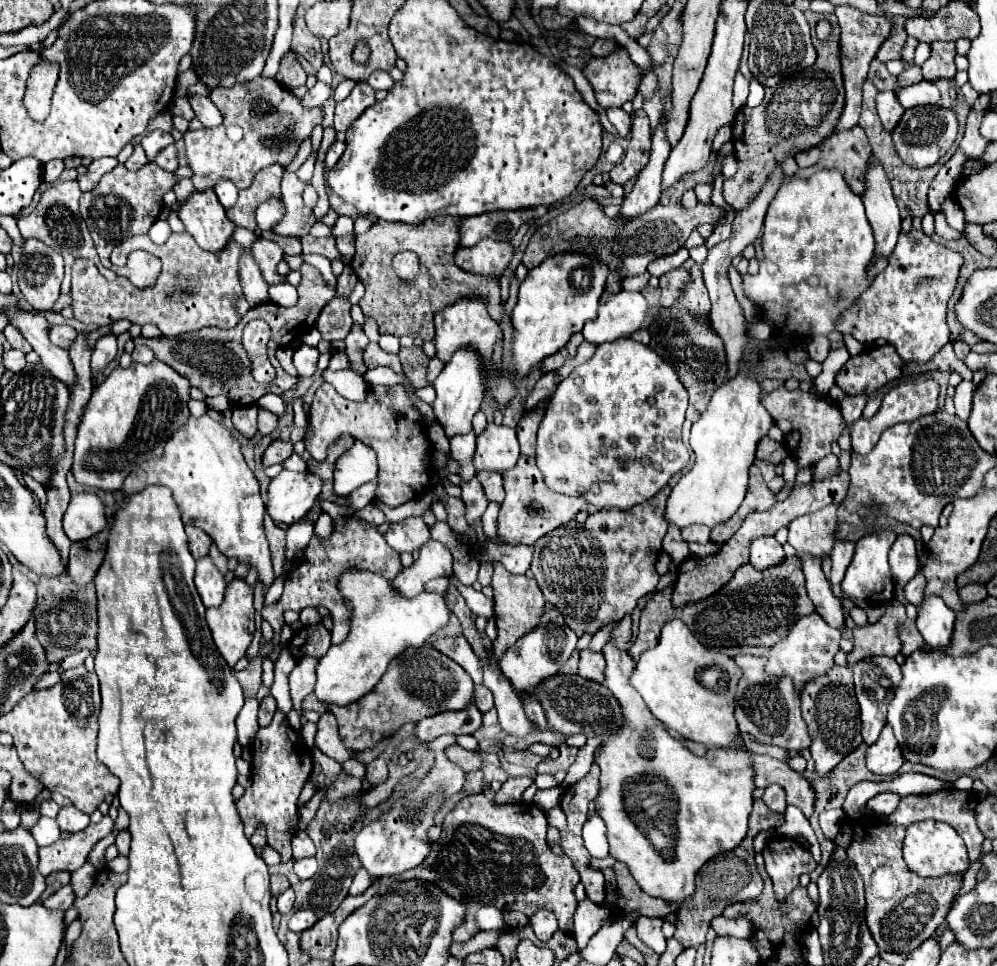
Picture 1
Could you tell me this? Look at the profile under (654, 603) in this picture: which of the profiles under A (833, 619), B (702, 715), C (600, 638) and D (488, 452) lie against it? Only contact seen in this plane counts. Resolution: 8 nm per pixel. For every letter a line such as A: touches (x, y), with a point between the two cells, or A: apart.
A: touches (805, 583)
B: touches (687, 627)
C: apart
D: apart

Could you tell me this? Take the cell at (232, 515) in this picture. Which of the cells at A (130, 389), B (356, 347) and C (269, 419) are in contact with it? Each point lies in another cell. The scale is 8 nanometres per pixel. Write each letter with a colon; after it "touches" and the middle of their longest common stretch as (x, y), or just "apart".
A: touches (154, 458)
B: apart
C: apart

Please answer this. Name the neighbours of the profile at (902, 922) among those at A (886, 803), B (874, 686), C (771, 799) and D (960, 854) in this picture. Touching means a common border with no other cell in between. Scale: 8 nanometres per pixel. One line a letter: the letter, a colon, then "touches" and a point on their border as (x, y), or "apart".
A: touches (888, 815)
B: apart
C: apart
D: touches (956, 833)

